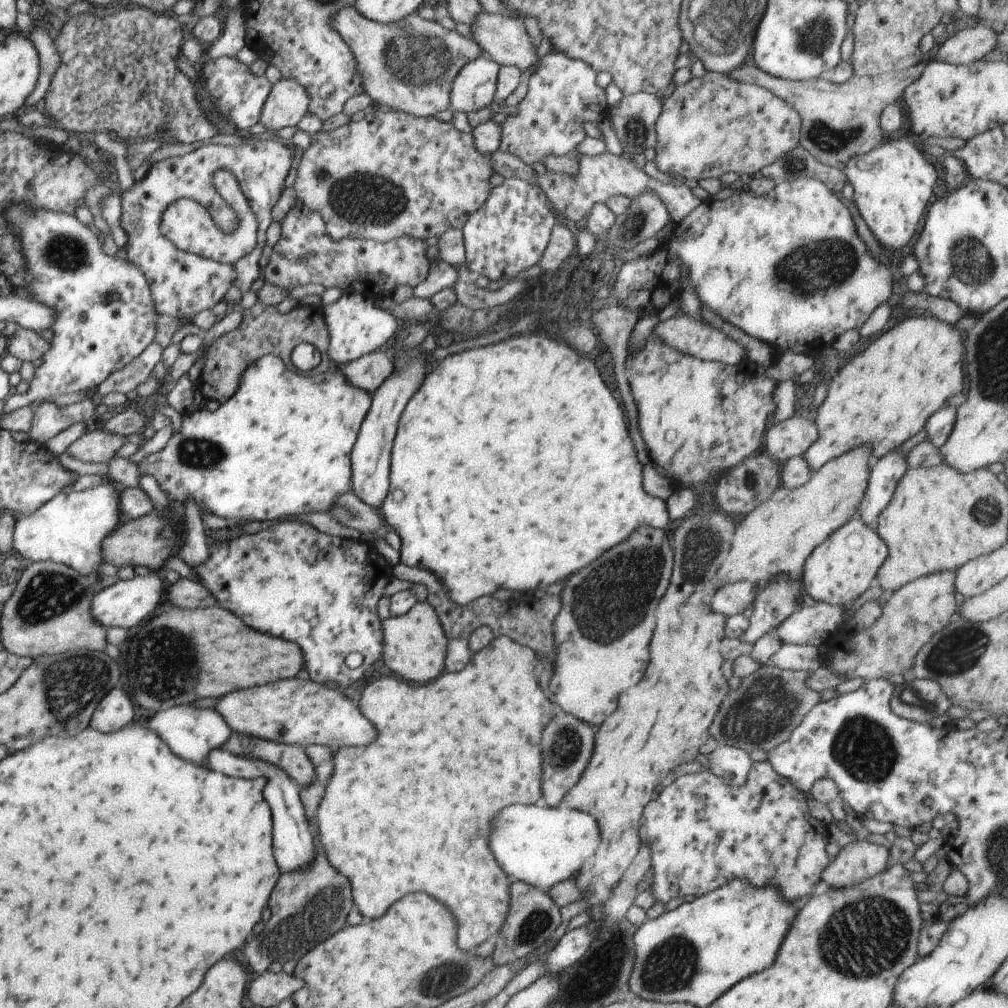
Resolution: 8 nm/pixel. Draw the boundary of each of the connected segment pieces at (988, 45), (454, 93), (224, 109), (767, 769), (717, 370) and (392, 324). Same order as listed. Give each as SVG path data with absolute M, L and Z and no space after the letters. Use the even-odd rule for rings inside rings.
M978 22L975 26L959 28L954 36L948 34L940 41L936 58L940 62L967 65L984 58L998 44L998 33Z
M484 52L463 66L450 91L450 109L468 114L490 106L495 97L500 67Z
M231 56L206 59L203 64L197 67L200 76L199 81L204 81L209 102L213 104L220 116L228 118L239 132L247 132L249 128L259 122L266 99L273 87L265 75L255 76L248 65Z
M753 762L746 780L739 785L717 777L708 768L696 774L676 778L662 794L652 800L642 818L640 838L652 851L654 879L650 890L663 905L678 896L702 896L727 885L734 879L746 879L754 887L778 887L785 901L792 904L812 892L823 870L831 863L825 851L826 834L816 834L810 824L810 809L804 793L784 775L780 776L768 762Z
M653 332L643 348L629 351L627 345L625 369L630 390L638 404L638 426L648 446L650 458L658 466L660 474L670 477L675 487L692 485L699 498L703 497L708 487L714 485L716 474L757 454L762 434L769 427L766 420L776 412L772 397L777 386L775 380L767 375L767 370L762 365L748 358L742 359L736 366L698 360L676 352Z
M344 292L335 303L326 305L322 302L320 308L329 332L327 353L334 364L348 364L366 353L379 350L390 338L394 338L402 327L402 323L390 311L374 305L371 297L358 292Z

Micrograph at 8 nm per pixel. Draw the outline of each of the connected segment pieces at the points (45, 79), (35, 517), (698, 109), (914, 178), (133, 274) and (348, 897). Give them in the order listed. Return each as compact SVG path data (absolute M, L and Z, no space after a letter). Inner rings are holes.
M36 20L34 21L33 29L30 30L29 35L39 54L39 79L36 88L33 88L33 93L27 98L26 104L32 106L45 98L51 80L63 62L54 39L40 23L36 25Z
M107 479L98 486L79 492L53 496L36 512L17 517L13 532L15 552L33 561L52 561L76 569L88 576L104 563L102 543L122 522L119 487Z
M707 72L701 78L692 77L686 84L672 88L662 103L655 124L657 143L654 172L680 174L697 181L718 179L726 172L760 176L765 166L776 162L799 145L801 118L789 104L764 87L741 83L722 73Z
M904 134L886 137L880 146L852 157L843 168L854 191L853 204L873 236L888 250L900 252L922 228L936 184L936 170Z
M9 205L5 213L7 223L21 242L25 256L24 278L32 299L47 304L57 312L56 322L51 326L54 338L44 353L42 365L36 369L24 395L14 393L7 398L3 414L30 405L34 400L64 396L73 392L96 389L110 373L122 370L154 341L156 315L151 297L151 286L145 274L131 261L107 255L102 245L102 236L96 229L84 226L76 216L46 209L28 209L27 205Z
M310 783L299 790L300 800L305 808L305 815L312 824L316 852L313 861L303 868L303 871L283 872L279 876L270 896L270 922L262 930L260 936L254 936L244 946L244 956L252 970L262 974L268 970L270 964L280 962L284 964L288 960L300 960L307 952L310 952L317 944L324 942L328 936L336 934L344 924L352 908L352 894L348 878L341 875L327 859L327 854L317 840L317 824L315 816L317 808L325 795L322 785Z

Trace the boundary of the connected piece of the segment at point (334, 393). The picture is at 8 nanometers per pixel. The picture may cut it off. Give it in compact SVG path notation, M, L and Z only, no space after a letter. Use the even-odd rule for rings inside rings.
M264 355L248 367L239 378L237 391L214 412L201 407L196 411L185 414L181 430L172 435L167 446L160 452L144 457L138 464L139 472L152 475L159 482L160 488L168 492L172 500L184 502L192 496L202 510L209 510L212 514L225 519L252 518L252 520L279 520L288 516L301 516L310 512L329 512L336 499L351 491L351 452L358 436L362 421L371 407L371 394L361 388L356 388L345 379L345 374L337 368L330 368L322 374L305 374L289 369L283 360L276 355Z

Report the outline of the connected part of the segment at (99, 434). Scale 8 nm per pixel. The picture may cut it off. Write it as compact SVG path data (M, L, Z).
M104 429L86 431L72 443L66 452L84 462L109 462L117 456L117 452L126 444L124 435L112 434Z

